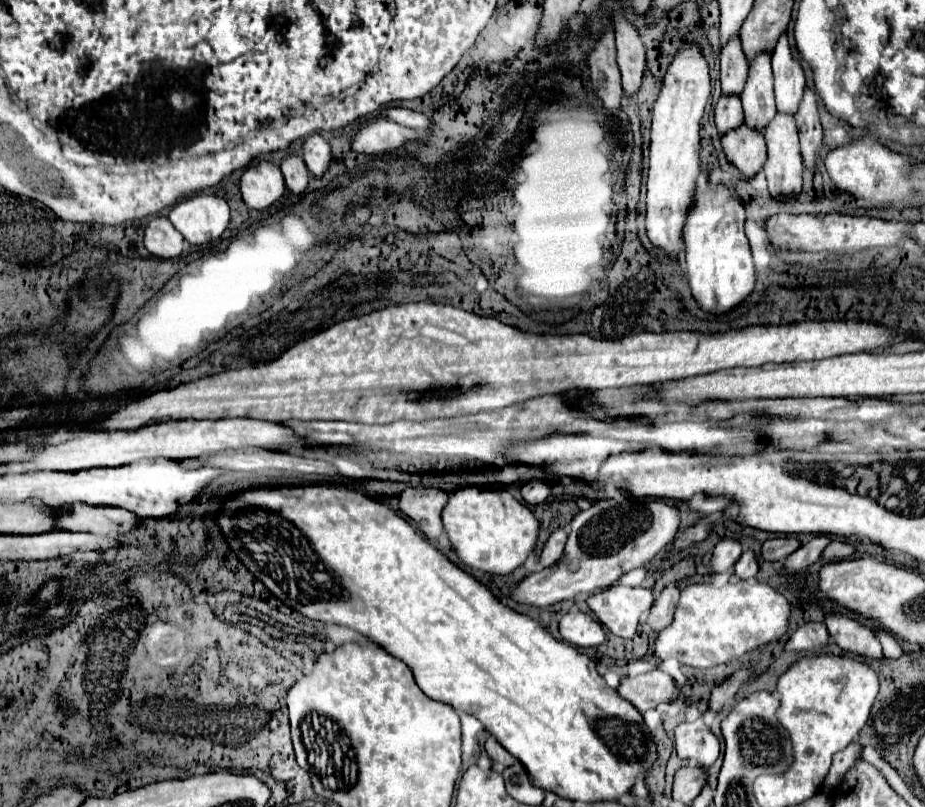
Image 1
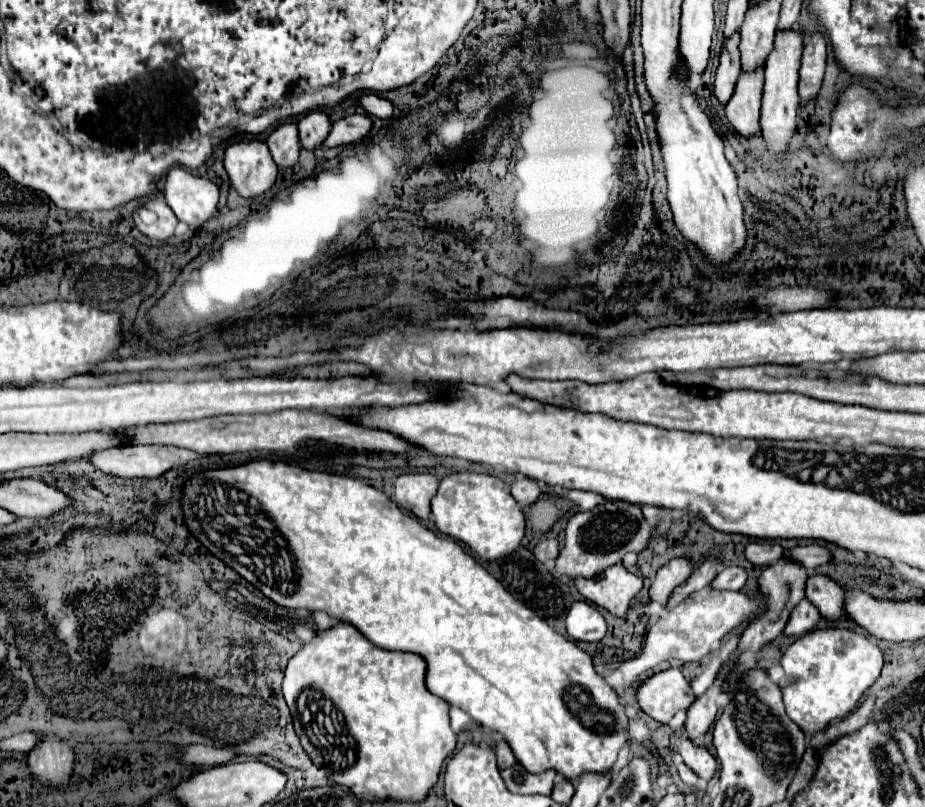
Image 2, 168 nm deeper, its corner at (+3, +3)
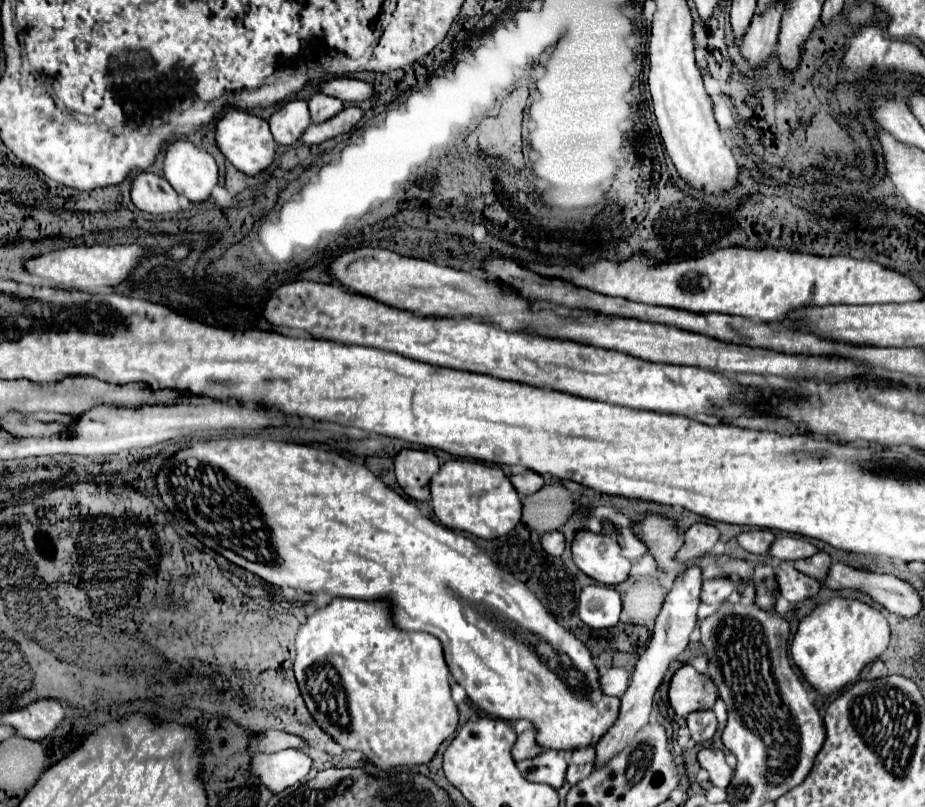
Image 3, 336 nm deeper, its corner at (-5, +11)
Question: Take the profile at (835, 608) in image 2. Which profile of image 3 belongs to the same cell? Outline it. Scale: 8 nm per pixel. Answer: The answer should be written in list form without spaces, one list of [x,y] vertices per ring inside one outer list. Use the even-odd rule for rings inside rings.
[[[818,552],[814,554],[812,558],[806,558],[806,560],[796,560],[794,562],[794,568],[804,572],[806,576],[812,576],[816,578],[818,582],[824,582],[824,576],[828,576],[828,568],[830,568],[830,556],[826,552]]]

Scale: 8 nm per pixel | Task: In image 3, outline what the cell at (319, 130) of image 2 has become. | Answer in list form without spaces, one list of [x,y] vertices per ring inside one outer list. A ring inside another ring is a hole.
[[[314,94],[308,100],[308,108],[310,108],[312,122],[322,122],[322,120],[330,120],[332,116],[336,116],[344,108],[344,104],[342,104],[342,100],[334,98],[334,96]]]

